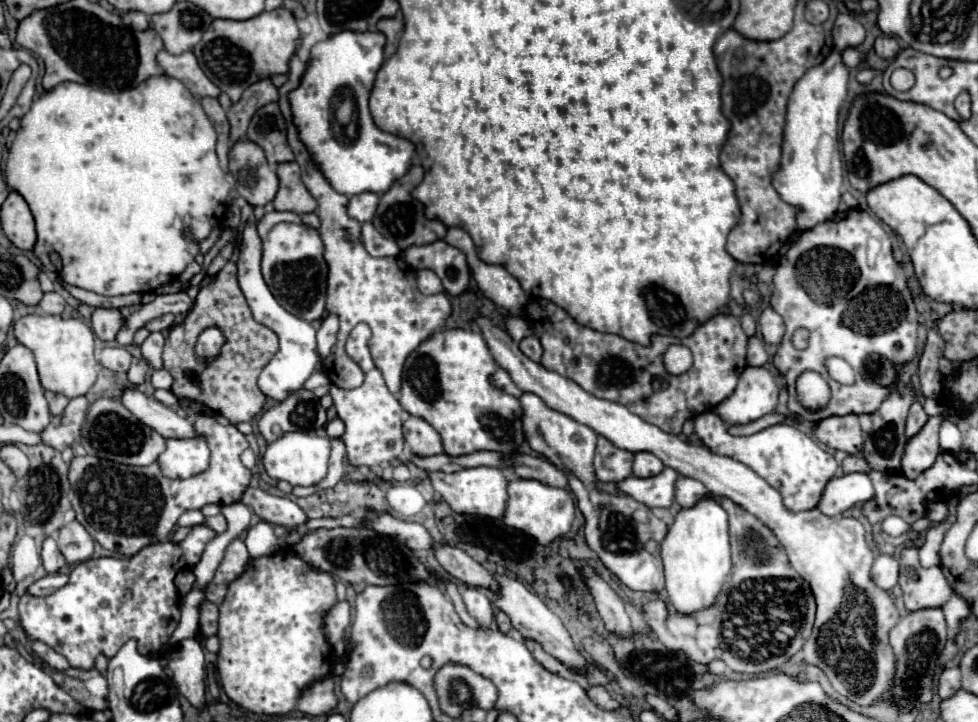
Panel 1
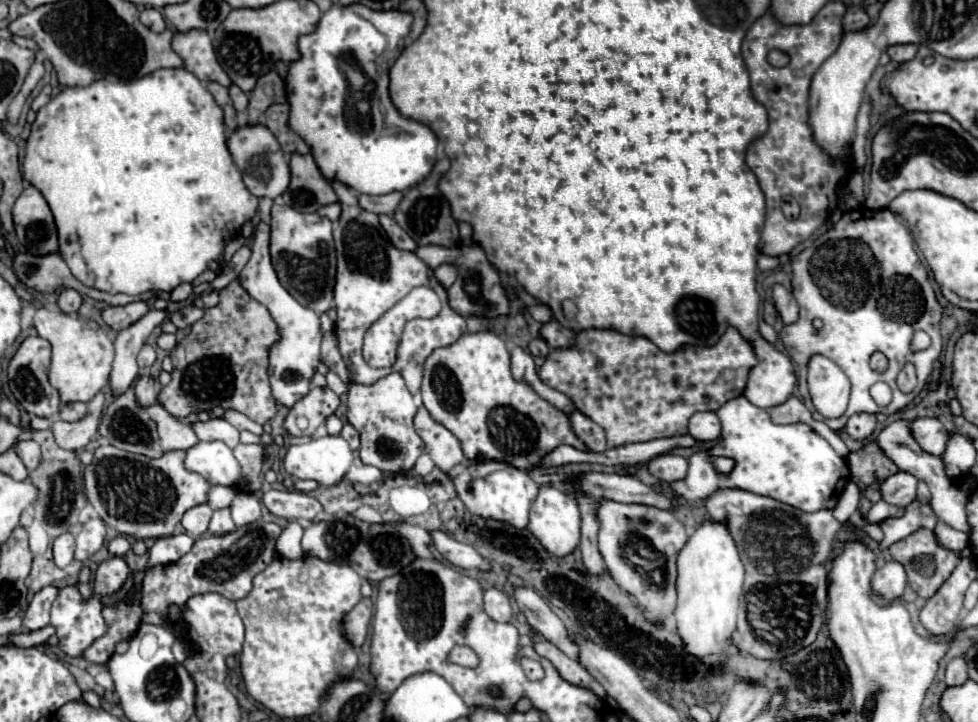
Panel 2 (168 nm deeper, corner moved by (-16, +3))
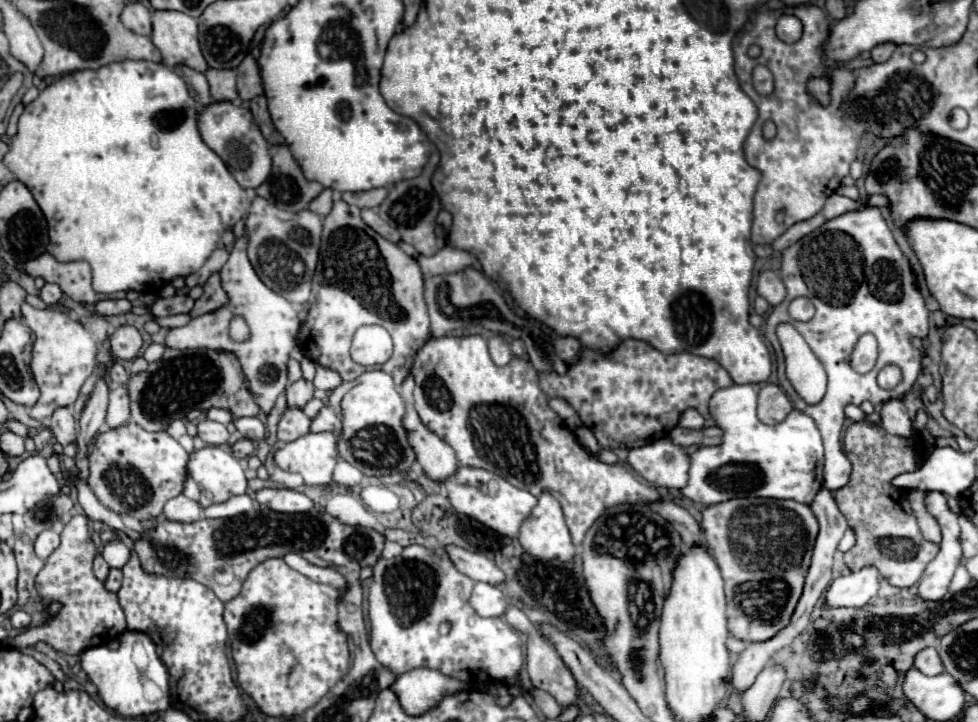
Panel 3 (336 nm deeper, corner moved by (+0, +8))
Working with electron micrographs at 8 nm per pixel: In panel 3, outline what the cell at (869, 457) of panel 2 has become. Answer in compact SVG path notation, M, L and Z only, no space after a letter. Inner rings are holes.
M854 422L844 434L844 454L852 462L852 474L846 486L834 492L834 500L856 530L856 544L844 554L844 562L850 570L860 570L864 566L876 566L892 586L910 588L918 582L928 562L938 554L938 546L920 536L916 518L910 508L906 508L904 490L894 490L890 486L892 476L902 472L912 472L920 464L922 438L900 438L884 432L884 428L866 422Z

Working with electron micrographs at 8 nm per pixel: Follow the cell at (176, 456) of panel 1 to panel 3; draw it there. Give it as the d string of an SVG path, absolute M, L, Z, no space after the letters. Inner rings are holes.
M204 446L204 448L194 450L188 458L188 474L198 484L200 492L202 492L200 500L198 500L202 508L208 508L212 504L220 504L234 494L246 492L246 476L244 476L240 462L222 446Z

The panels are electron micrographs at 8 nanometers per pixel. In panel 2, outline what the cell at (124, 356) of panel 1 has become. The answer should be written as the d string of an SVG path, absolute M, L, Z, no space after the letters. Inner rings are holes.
M146 343L146 345L142 347L142 351L138 353L138 365L140 365L140 367L152 367L154 359L156 359L156 351Z

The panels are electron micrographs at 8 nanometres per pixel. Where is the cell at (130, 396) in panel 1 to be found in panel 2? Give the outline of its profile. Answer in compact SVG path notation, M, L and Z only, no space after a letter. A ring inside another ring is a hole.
M210 419L206 423L196 423L194 431L200 441L222 441L230 449L234 449L240 443L238 429L232 427L226 419Z

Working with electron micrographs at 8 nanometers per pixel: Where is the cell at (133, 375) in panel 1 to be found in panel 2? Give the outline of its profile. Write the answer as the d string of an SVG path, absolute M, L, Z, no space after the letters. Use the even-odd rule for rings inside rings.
M142 377L136 385L136 403L140 407L148 407L152 405L152 401L156 401L158 395L158 383L152 377Z

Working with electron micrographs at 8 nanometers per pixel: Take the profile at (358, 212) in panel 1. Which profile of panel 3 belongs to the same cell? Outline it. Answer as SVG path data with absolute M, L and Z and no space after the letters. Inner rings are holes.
M376 188L376 190L368 190L368 192L344 192L342 200L348 204L354 204L358 208L378 208L384 200L384 196L388 194L386 188Z

